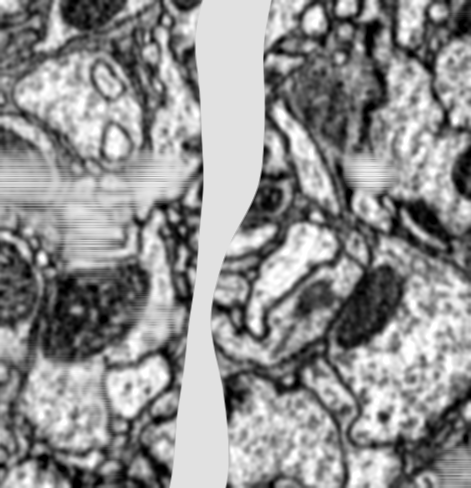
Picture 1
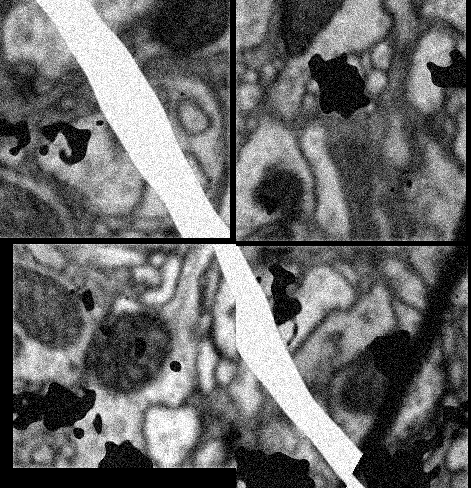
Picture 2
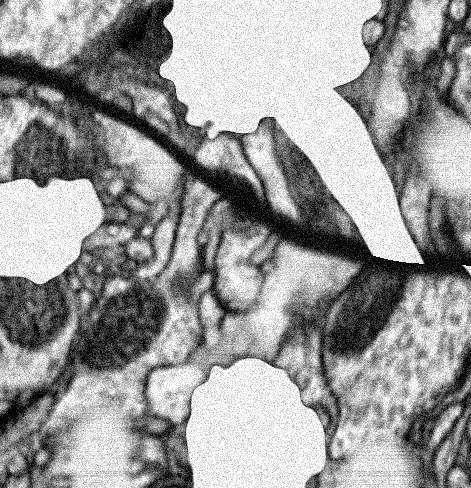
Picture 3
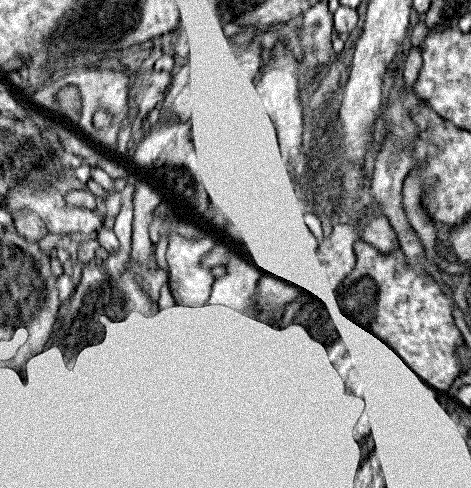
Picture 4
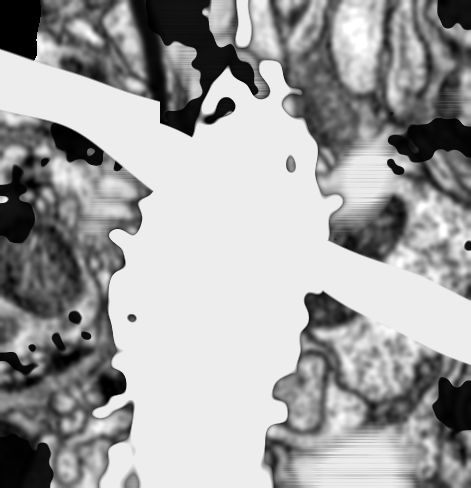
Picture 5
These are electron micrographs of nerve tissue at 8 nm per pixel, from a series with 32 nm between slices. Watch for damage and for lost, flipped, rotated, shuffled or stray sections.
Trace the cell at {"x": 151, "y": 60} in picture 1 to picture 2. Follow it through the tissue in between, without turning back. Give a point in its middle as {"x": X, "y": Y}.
{"x": 247, "y": 96}

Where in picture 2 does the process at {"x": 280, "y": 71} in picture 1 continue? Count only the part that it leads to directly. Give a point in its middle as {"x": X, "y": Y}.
{"x": 311, "y": 102}

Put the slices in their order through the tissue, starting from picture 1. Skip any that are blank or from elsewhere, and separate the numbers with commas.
1, 2, 3, 4, 5

